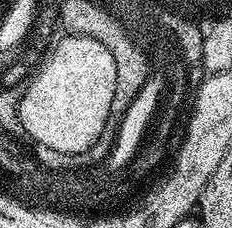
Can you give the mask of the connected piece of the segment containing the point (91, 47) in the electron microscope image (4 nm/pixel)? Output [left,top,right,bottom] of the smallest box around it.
[19,35,117,151]

